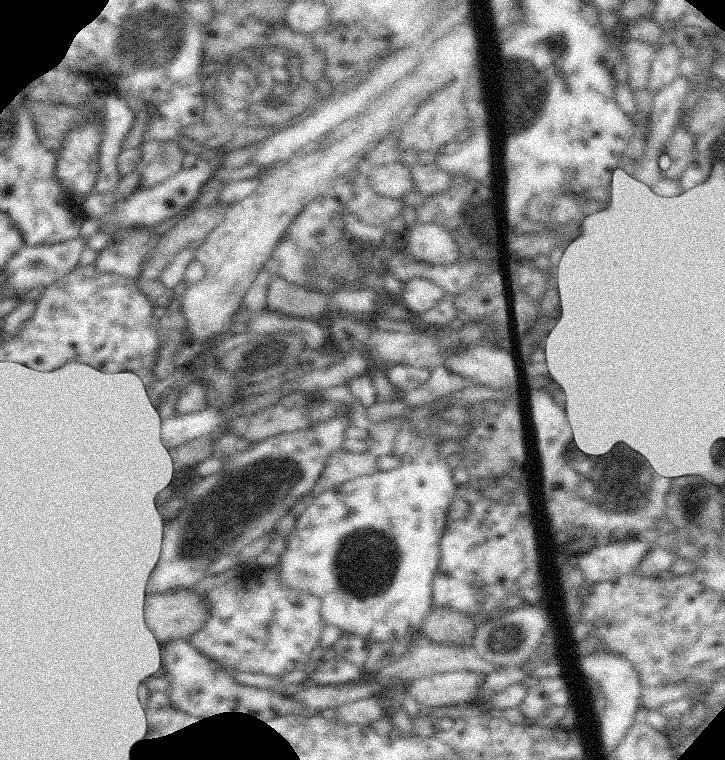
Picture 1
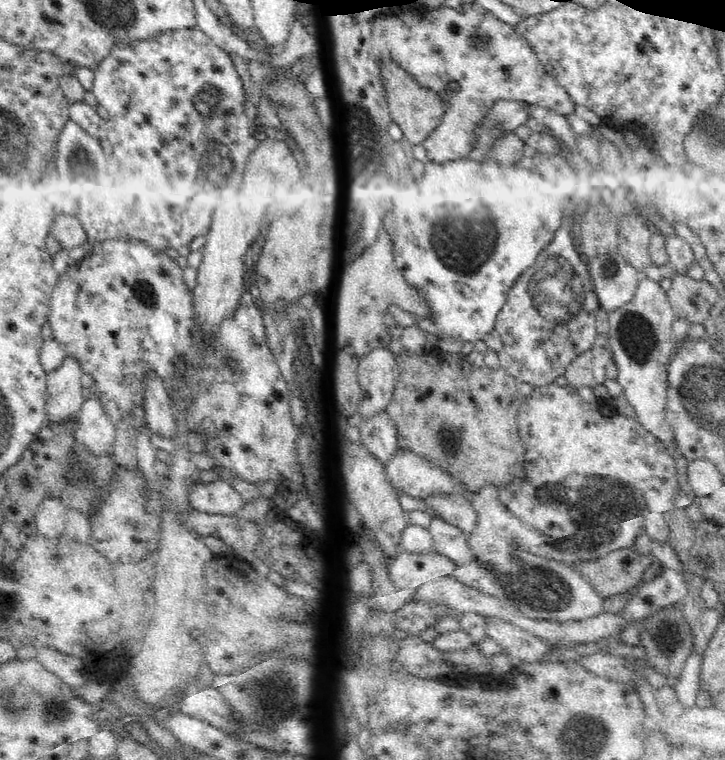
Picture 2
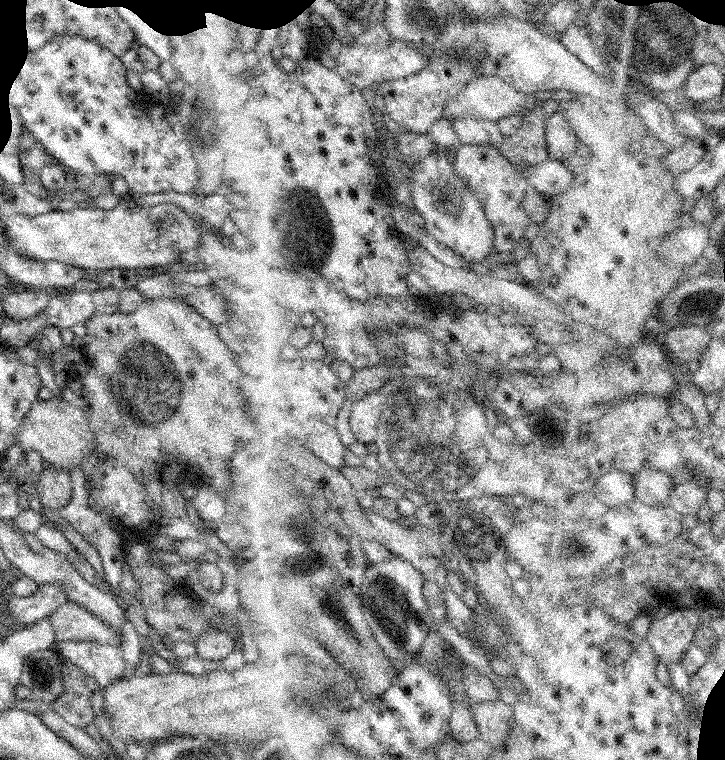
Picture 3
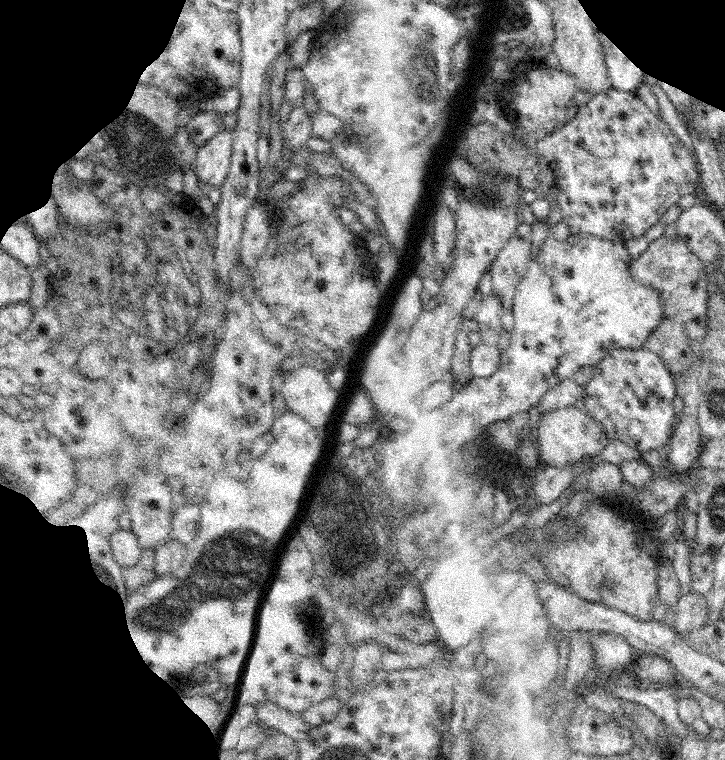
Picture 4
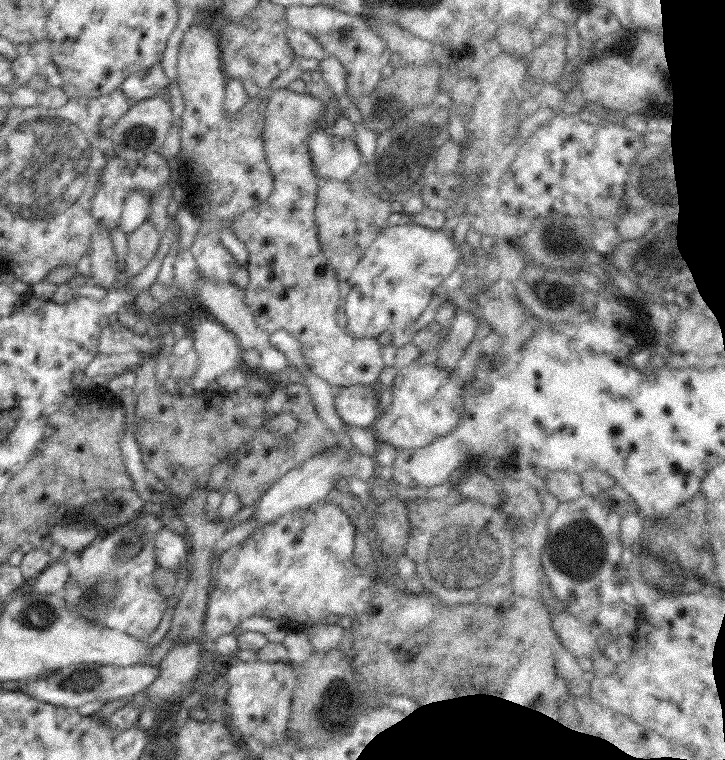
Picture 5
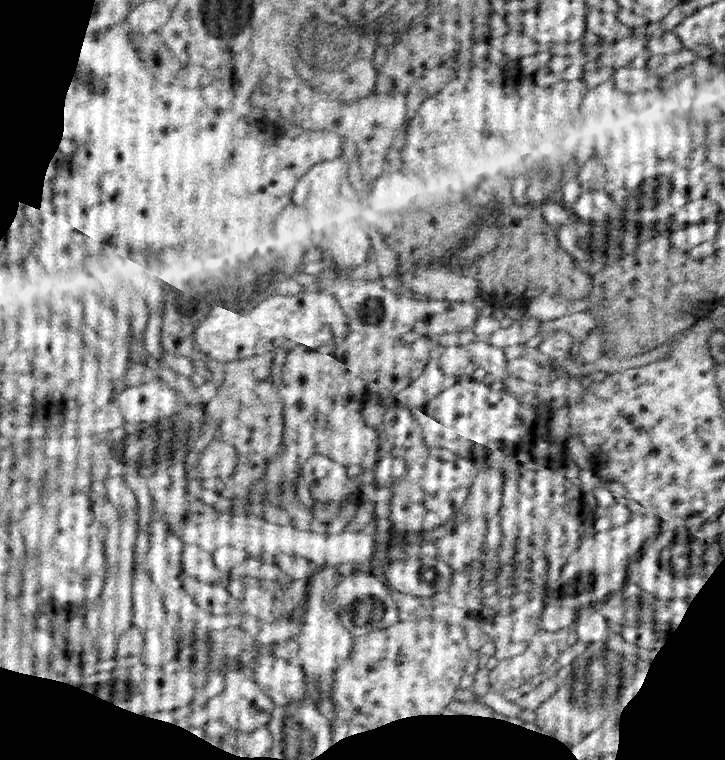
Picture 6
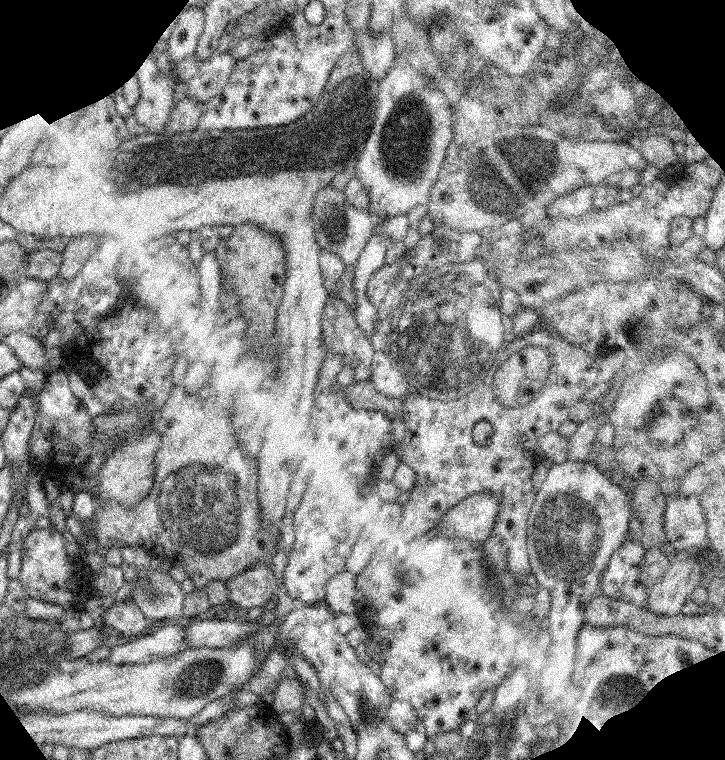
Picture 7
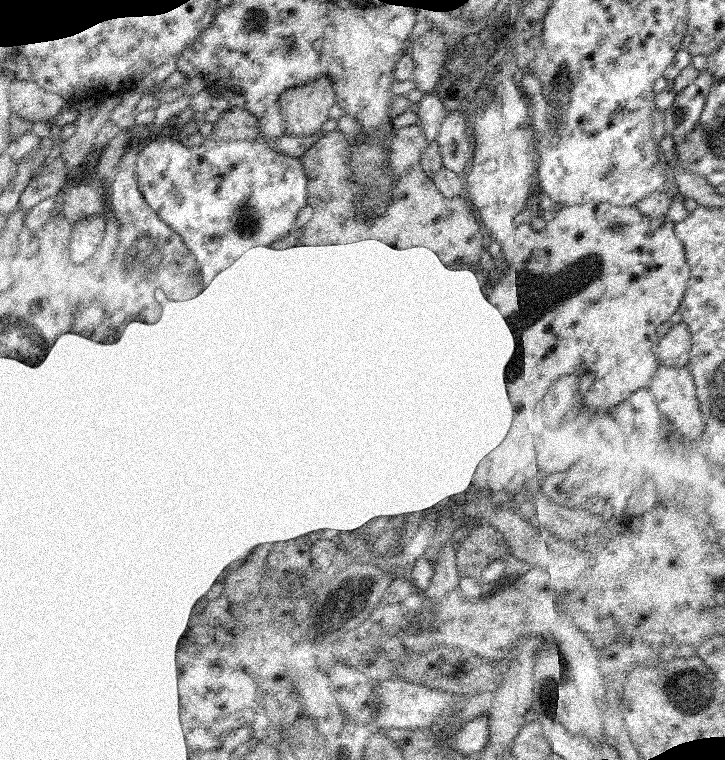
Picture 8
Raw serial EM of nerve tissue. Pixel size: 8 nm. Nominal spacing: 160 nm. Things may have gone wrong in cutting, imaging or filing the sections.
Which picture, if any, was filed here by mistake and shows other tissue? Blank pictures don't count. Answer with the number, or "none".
none

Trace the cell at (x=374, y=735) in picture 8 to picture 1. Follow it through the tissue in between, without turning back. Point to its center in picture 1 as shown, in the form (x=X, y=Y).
(x=638, y=55)

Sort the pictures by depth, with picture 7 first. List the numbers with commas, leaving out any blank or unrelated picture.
7, 3, 8, 2, 1, 4, 6, 5

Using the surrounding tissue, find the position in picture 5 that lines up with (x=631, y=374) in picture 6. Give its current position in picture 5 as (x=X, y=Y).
(x=43, y=401)

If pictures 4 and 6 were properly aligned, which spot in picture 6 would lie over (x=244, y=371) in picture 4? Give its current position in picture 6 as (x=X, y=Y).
(x=343, y=103)

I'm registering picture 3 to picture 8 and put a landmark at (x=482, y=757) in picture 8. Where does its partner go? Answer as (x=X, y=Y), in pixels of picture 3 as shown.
(x=701, y=400)

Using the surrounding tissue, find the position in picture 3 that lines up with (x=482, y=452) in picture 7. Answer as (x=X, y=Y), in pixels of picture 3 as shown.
(x=406, y=311)

